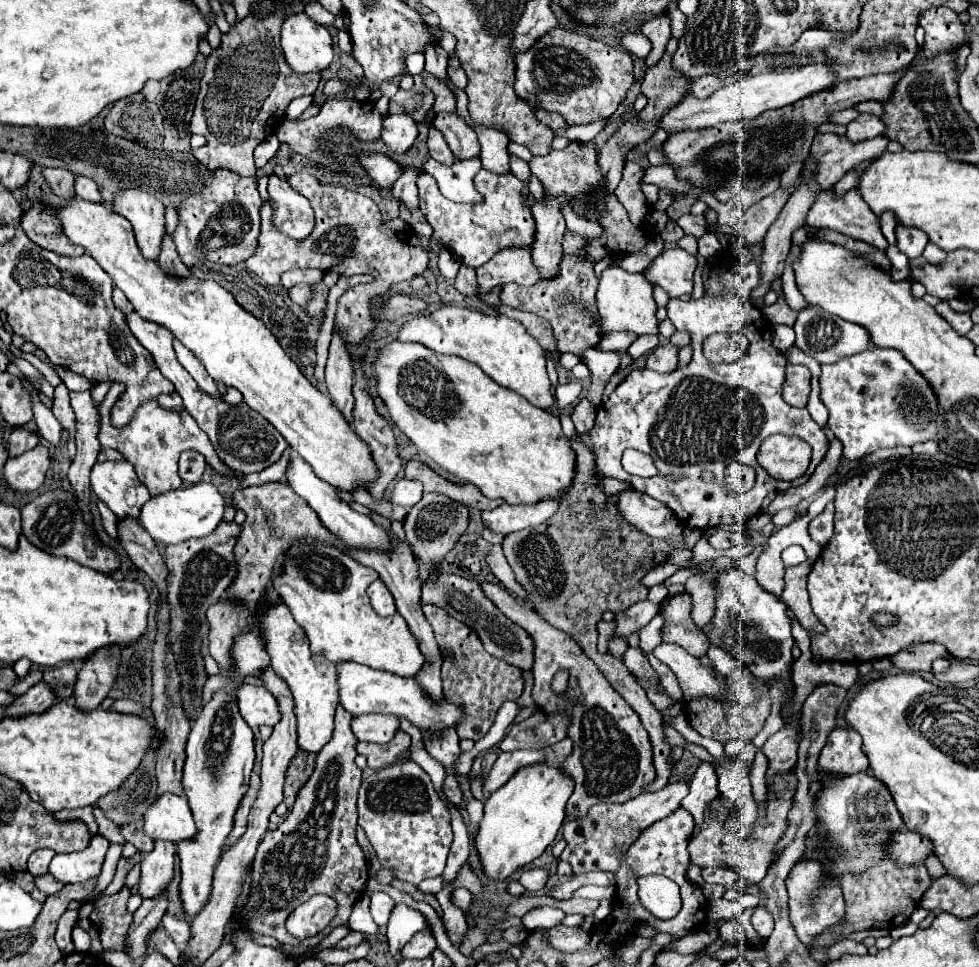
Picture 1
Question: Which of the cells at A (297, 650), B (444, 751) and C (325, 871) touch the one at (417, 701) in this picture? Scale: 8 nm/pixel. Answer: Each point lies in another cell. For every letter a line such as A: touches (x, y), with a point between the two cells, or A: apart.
A: touches (337, 684)
B: touches (439, 735)
C: touches (346, 709)

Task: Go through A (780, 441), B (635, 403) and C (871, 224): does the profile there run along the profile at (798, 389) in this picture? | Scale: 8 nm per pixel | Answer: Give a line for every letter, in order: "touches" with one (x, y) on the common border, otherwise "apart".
A: apart
B: touches (782, 395)
C: apart

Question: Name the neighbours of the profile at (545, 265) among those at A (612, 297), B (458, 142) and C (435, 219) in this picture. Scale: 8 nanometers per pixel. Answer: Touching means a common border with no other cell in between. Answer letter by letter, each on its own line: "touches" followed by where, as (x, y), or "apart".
A: apart
B: apart
C: touches (535, 224)

